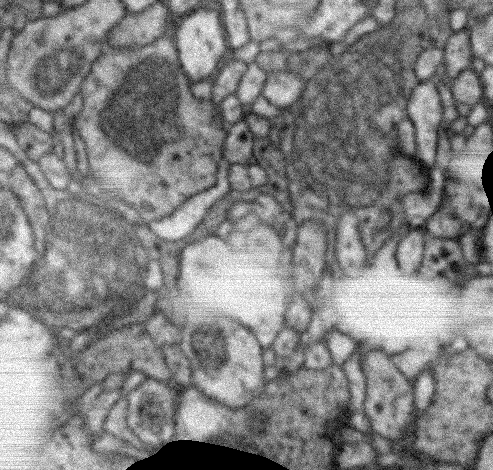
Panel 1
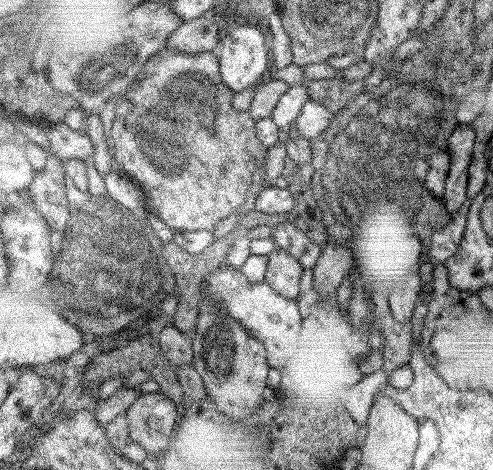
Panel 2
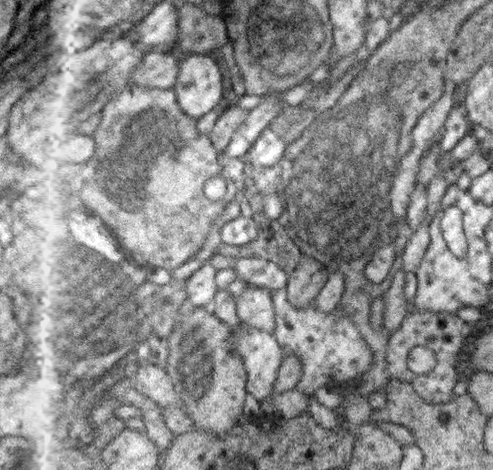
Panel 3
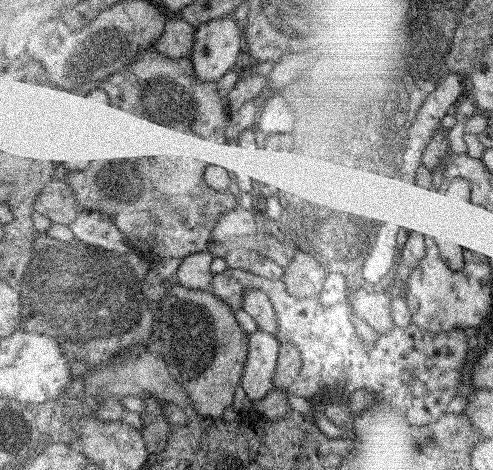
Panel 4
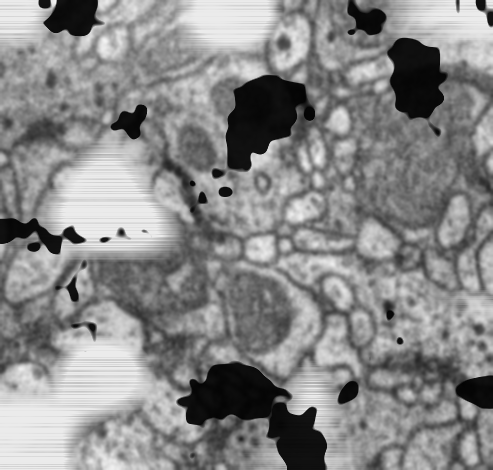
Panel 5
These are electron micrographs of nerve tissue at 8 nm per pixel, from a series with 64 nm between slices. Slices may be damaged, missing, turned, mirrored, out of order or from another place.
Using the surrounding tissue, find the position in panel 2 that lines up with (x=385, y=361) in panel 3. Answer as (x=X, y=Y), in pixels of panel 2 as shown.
(x=410, y=343)

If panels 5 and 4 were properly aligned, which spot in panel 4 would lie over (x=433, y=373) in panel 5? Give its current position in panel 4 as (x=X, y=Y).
(x=361, y=410)

